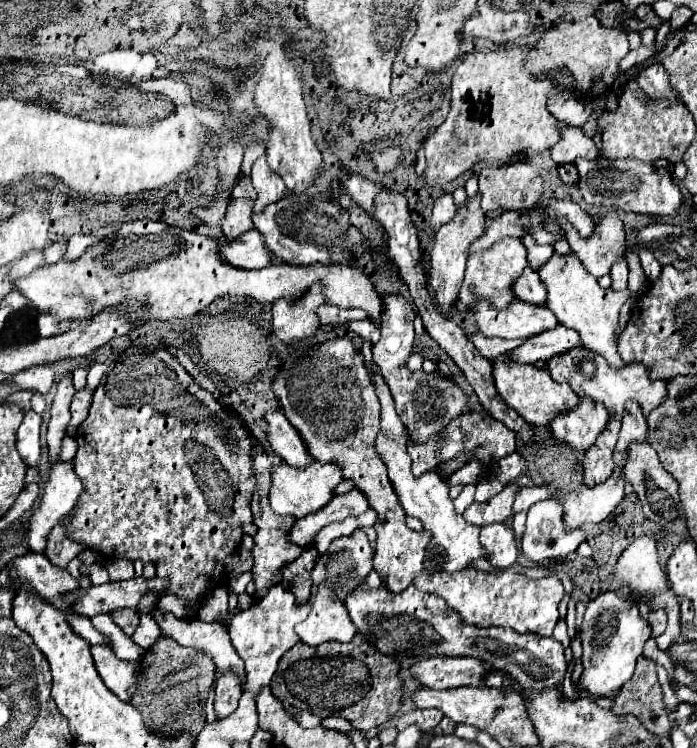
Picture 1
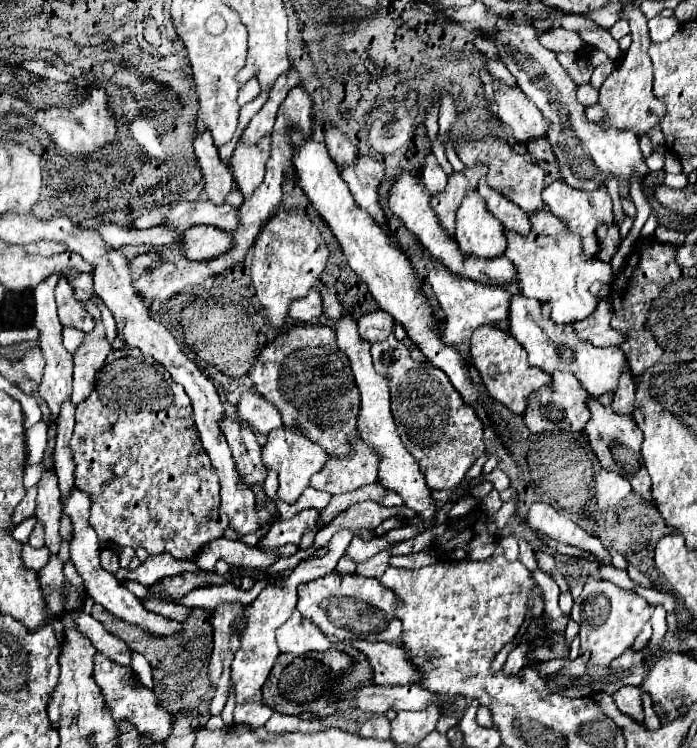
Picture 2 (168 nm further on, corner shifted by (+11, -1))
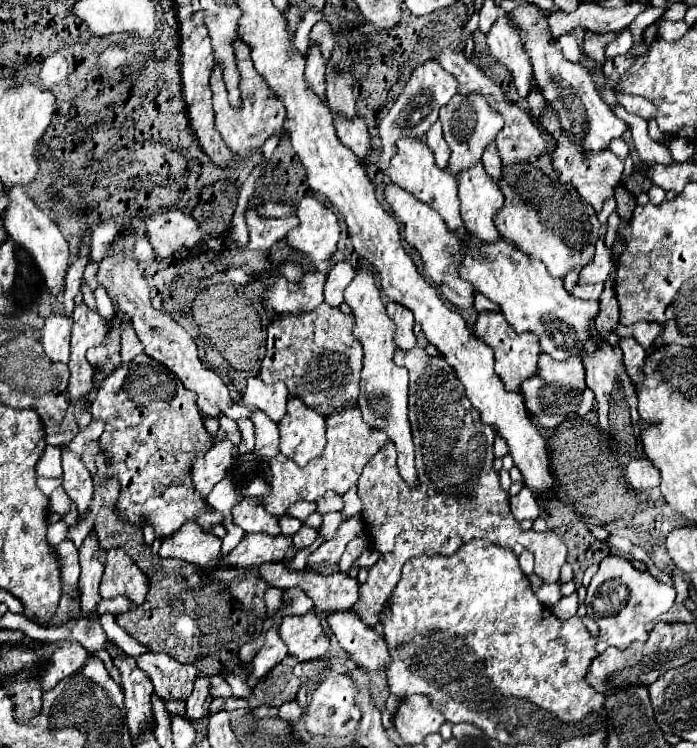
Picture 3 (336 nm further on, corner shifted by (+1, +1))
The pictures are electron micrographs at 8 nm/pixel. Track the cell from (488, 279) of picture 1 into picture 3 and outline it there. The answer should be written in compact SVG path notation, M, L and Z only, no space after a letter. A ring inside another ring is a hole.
M482 162L458 174L458 198L468 232L486 244L494 244L500 238L494 212L502 208L502 192L498 184L486 176Z

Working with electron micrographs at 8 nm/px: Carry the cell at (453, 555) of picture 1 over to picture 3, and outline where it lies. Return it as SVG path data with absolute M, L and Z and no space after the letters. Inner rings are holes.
M360 270L354 276L354 280L344 292L344 300L352 308L352 316L354 316L352 334L362 344L362 350L364 350L364 368L362 368L362 380L360 380L364 388L360 388L358 408L364 420L372 428L386 432L390 440L396 444L400 476L404 478L406 484L414 488L418 486L418 476L414 466L414 444L412 444L410 422L408 422L408 372L406 368L398 368L392 360L392 354L396 350L396 344L392 340L394 322L386 314L386 306L382 302L380 290L370 270Z

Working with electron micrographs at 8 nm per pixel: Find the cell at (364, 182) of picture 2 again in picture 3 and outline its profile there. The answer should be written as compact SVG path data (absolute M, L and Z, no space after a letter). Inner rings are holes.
M334 116L334 126L336 126L338 138L342 140L342 144L346 148L350 148L358 156L358 160L366 162L370 158L370 154L374 154L374 150L370 146L370 134L368 134L362 118L344 120L340 116Z

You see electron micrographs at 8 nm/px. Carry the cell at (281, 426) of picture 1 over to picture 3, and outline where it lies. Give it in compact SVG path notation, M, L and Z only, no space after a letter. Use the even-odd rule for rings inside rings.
M256 376L248 378L248 386L246 386L246 392L242 396L246 406L262 410L272 422L282 420L282 416L286 414L286 398L288 398L286 384L276 382L272 386L266 386Z

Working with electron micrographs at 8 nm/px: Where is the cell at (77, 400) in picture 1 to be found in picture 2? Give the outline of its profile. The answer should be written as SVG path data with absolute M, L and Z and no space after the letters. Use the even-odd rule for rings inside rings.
M96 320L96 328L84 336L80 348L74 354L74 402L80 404L94 390L96 372L102 368L110 350L112 346L106 340L106 328L102 320Z

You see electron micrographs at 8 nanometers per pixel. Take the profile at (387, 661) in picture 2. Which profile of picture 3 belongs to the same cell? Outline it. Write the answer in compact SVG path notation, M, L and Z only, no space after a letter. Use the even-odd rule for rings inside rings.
M352 612L330 614L328 616L328 626L332 628L340 646L350 654L350 658L358 666L366 668L368 672L386 672L386 668L390 666L390 650L386 648L386 638L382 634L378 634L374 628L366 628L366 624L362 624L362 620Z

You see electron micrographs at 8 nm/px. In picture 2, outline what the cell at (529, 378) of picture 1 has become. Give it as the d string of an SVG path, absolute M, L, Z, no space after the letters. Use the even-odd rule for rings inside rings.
M480 326L480 330L476 330L472 334L470 342L472 342L470 344L472 362L478 368L478 372L482 376L482 382L486 384L490 396L494 400L502 402L514 414L524 412L528 394L532 394L532 390L538 390L540 386L544 386L552 380L540 368L530 366L528 364L528 352L508 332L496 328L496 326Z

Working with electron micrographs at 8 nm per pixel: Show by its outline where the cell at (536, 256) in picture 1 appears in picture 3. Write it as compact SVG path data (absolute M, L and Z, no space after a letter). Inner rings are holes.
M488 146L486 148L486 152L482 156L482 164L486 168L486 174L490 174L490 178L494 182L498 182L500 176L502 176L502 162L500 162L500 156L498 156L496 146Z

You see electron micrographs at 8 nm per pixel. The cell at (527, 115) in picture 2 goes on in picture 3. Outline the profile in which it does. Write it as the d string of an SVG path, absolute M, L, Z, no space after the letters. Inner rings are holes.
M500 16L488 34L488 50L490 56L496 58L502 66L508 68L512 74L512 84L516 86L516 92L520 94L522 100L528 98L534 82L532 74L532 64L522 50L522 42L516 30L512 30L506 22L504 16Z

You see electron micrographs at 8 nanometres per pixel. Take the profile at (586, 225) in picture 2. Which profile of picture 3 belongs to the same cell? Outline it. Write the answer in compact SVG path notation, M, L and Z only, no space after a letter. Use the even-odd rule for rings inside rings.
M566 134L560 136L556 150L552 152L552 164L554 164L554 170L558 172L558 182L570 184L580 194L580 198L586 204L590 204L596 212L602 210L602 206L608 198L614 198L614 190L616 190L622 170L624 170L624 162L620 162L610 150L600 152L600 154L588 154L588 158L584 158L582 148L578 144L572 144Z

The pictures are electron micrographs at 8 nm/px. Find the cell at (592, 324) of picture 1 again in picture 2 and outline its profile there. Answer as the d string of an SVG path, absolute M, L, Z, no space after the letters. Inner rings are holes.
M544 206L540 212L528 216L530 218L530 234L522 236L512 230L504 230L506 234L506 250L504 256L516 266L516 278L522 288L522 294L546 302L552 306L554 322L576 322L590 316L596 308L596 296L588 292L594 280L608 284L612 280L612 266L584 258L582 238L578 234L568 232L568 224L564 218L558 218Z

